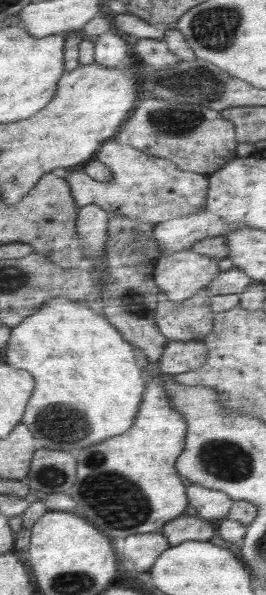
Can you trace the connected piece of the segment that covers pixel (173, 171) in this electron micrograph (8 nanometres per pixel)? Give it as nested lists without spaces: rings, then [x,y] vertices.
[[[114,140],[106,141],[95,157],[109,166],[114,177],[108,182],[98,182],[84,172],[68,171],[65,179],[78,207],[97,204],[108,213],[115,212],[118,216],[154,225],[204,209],[209,184],[209,177],[205,174],[182,170],[168,159],[146,154],[132,146],[119,145]]]

